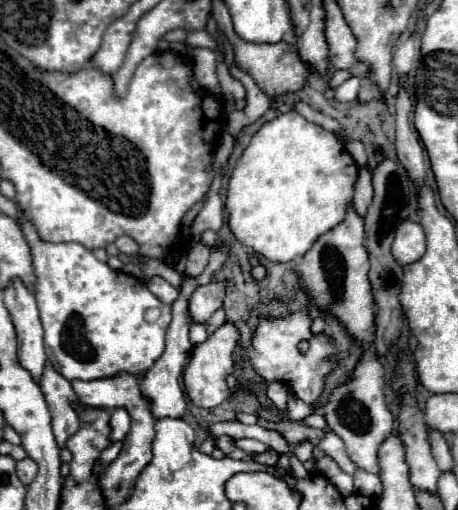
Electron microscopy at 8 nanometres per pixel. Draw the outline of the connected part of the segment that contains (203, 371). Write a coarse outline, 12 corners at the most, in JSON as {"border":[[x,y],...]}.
{"border":[[223,324],[193,348],[183,372],[189,400],[219,406],[235,370],[239,330]]}

